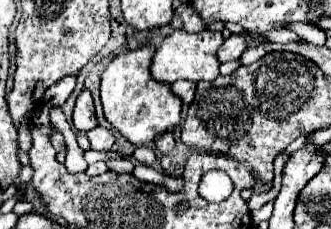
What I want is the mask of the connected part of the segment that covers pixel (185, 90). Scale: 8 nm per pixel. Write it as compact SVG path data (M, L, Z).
M181 80L181 82L175 82L175 84L171 86L171 90L173 90L173 94L175 94L175 96L179 96L179 98L181 98L183 106L187 108L187 106L191 104L193 96L195 96L195 82Z

